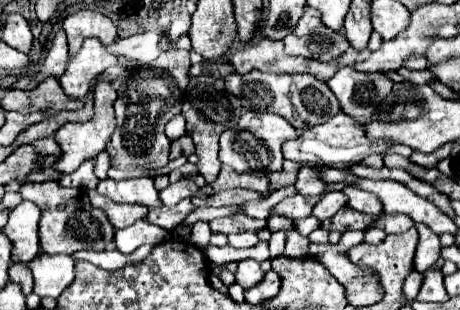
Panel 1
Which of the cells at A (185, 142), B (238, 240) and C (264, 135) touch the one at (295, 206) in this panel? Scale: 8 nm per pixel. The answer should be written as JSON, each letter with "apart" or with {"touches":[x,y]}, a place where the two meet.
{"A":"apart","B":"apart","C":"apart"}

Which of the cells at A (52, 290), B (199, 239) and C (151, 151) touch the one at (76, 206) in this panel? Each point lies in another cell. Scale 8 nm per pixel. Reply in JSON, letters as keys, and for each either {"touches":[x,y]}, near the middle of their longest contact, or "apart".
{"A":{"touches":[55,254]},"B":"apart","C":"apart"}

